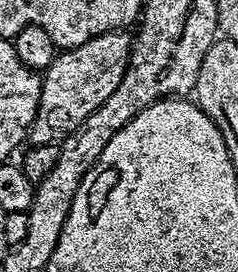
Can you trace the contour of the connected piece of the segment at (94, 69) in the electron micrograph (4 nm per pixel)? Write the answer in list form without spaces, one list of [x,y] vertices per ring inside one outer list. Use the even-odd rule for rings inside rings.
[[[119,31],[96,35],[96,39],[88,39],[88,43],[80,43],[80,47],[59,52],[44,70],[40,107],[30,128],[29,144],[56,145],[76,132],[84,119],[88,119],[88,115],[99,109],[104,99],[120,87],[120,79],[124,79],[124,71],[130,62],[131,48],[131,34]]]

